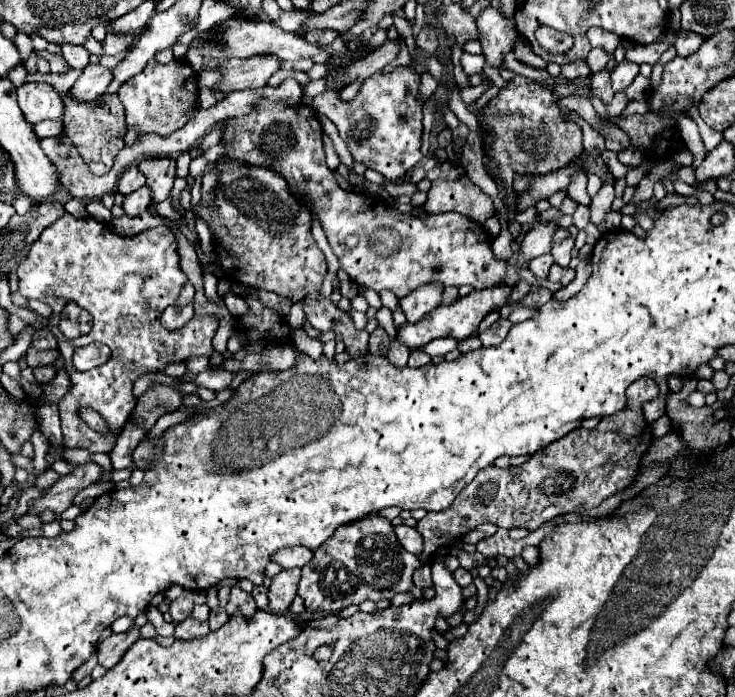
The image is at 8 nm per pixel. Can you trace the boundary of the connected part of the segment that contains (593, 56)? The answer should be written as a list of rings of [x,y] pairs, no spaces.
[[[592,48],[590,54],[586,56],[586,64],[590,66],[592,72],[600,72],[600,70],[606,68],[606,64],[610,62],[610,58],[612,58],[612,56],[606,54],[602,48]]]

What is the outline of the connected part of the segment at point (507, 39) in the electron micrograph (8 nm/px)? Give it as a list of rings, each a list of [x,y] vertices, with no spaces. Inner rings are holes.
[[[486,8],[476,18],[478,30],[480,30],[480,42],[482,42],[482,54],[488,64],[502,68],[504,56],[512,50],[514,40],[518,38],[514,20],[504,18],[496,8]]]

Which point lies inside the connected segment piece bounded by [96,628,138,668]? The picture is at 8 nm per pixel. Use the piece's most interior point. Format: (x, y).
(110, 652)

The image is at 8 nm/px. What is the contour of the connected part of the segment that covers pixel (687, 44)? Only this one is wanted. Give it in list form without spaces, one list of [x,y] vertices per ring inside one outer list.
[[[682,30],[682,32],[678,32],[678,40],[676,40],[674,48],[676,48],[678,56],[686,58],[686,56],[694,54],[702,42],[704,42],[704,38],[700,38],[700,34],[688,34]]]

